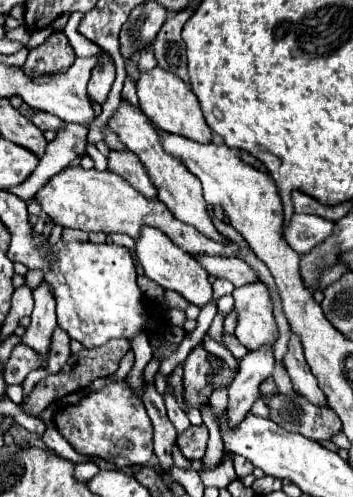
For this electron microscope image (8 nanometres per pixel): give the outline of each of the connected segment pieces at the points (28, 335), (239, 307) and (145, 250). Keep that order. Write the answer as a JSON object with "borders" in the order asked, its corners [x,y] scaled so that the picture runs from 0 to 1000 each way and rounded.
{"borders":[[[[122,563],[116,575],[93,584],[93,600],[99,600],[99,620],[88,632],[88,652],[59,684],[127,716],[139,688],[144,688],[144,672],[161,656],[150,579],[139,579],[139,571],[127,571]]],[[[728,563],[666,579],[660,600],[660,628],[671,628],[671,684],[705,704],[728,704],[745,692],[773,692],[790,664],[773,644],[773,600],[756,571]]],[[[433,455],[399,459],[399,475],[382,483],[382,511],[405,535],[411,555],[439,563],[450,575],[507,588],[518,600],[530,600],[541,612],[552,612],[564,620],[598,604],[603,588],[598,588],[598,571],[586,563],[581,539],[547,515],[518,507],[507,495],[496,495],[467,471],[456,471],[456,463],[445,463]]]]}

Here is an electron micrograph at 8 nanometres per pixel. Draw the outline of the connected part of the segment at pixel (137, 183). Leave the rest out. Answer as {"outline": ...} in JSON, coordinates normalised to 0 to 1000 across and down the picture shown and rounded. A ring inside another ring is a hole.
{"outline":[[[320,306],[309,310],[309,342],[348,354],[388,386],[399,386],[416,402],[445,398],[445,378],[428,370],[416,338],[377,306]]]}

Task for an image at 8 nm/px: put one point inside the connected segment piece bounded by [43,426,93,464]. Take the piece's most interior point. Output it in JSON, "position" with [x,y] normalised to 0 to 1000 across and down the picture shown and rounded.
{"position":[147,881]}

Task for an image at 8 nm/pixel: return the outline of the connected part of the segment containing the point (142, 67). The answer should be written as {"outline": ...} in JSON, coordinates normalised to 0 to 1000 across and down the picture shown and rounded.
{"outline":[[[399,101],[399,113],[394,113],[394,145],[416,145],[433,133],[445,133],[445,121],[439,121],[433,105],[428,101]]]}

